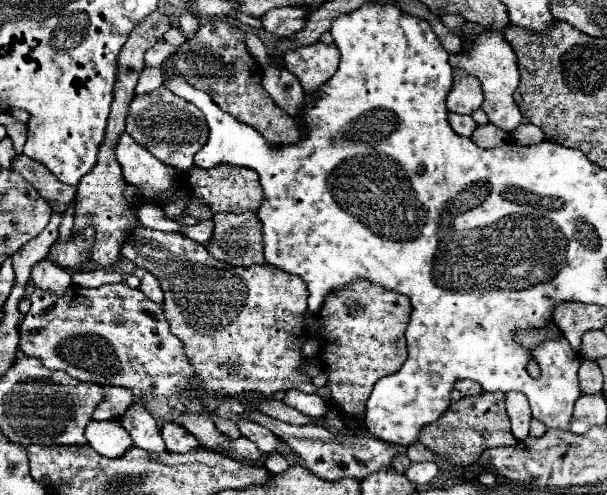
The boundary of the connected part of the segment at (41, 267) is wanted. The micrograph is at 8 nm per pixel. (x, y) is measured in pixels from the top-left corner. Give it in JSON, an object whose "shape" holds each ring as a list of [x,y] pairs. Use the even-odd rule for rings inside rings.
{"shape":[[[42,259],[36,265],[32,265],[30,277],[36,287],[40,287],[44,291],[56,291],[56,295],[62,295],[72,285],[70,273],[48,259]]]}

